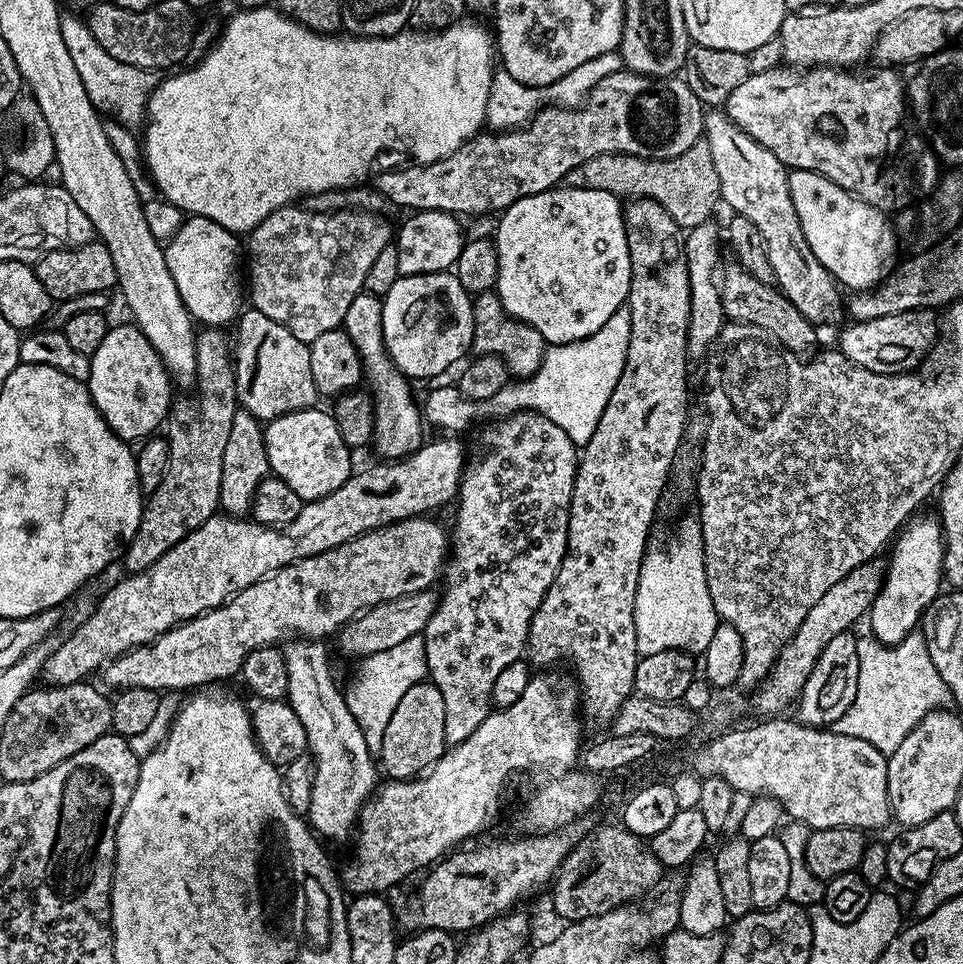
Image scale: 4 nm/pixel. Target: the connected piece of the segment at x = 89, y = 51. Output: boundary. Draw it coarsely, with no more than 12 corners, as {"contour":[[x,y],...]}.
{"contour":[[87,21],[59,29],[92,105],[139,127],[159,84],[153,69],[119,62]]}

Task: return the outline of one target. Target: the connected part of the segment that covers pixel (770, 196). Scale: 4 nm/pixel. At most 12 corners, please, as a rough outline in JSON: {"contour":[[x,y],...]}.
{"contour":[[723,110],[704,118],[720,200],[762,234],[775,287],[817,326],[841,289],[814,258],[789,169]]}

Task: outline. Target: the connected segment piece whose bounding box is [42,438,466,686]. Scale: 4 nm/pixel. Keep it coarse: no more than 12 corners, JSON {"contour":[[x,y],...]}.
{"contour":[[456,438],[353,471],[273,526],[210,517],[48,653],[91,672],[294,561],[451,505]]}

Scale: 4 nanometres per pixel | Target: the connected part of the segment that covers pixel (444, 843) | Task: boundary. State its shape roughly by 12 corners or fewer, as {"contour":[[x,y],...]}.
{"contour":[[544,676],[427,772],[381,783],[342,868],[387,893],[488,824],[511,772],[582,752]]}

